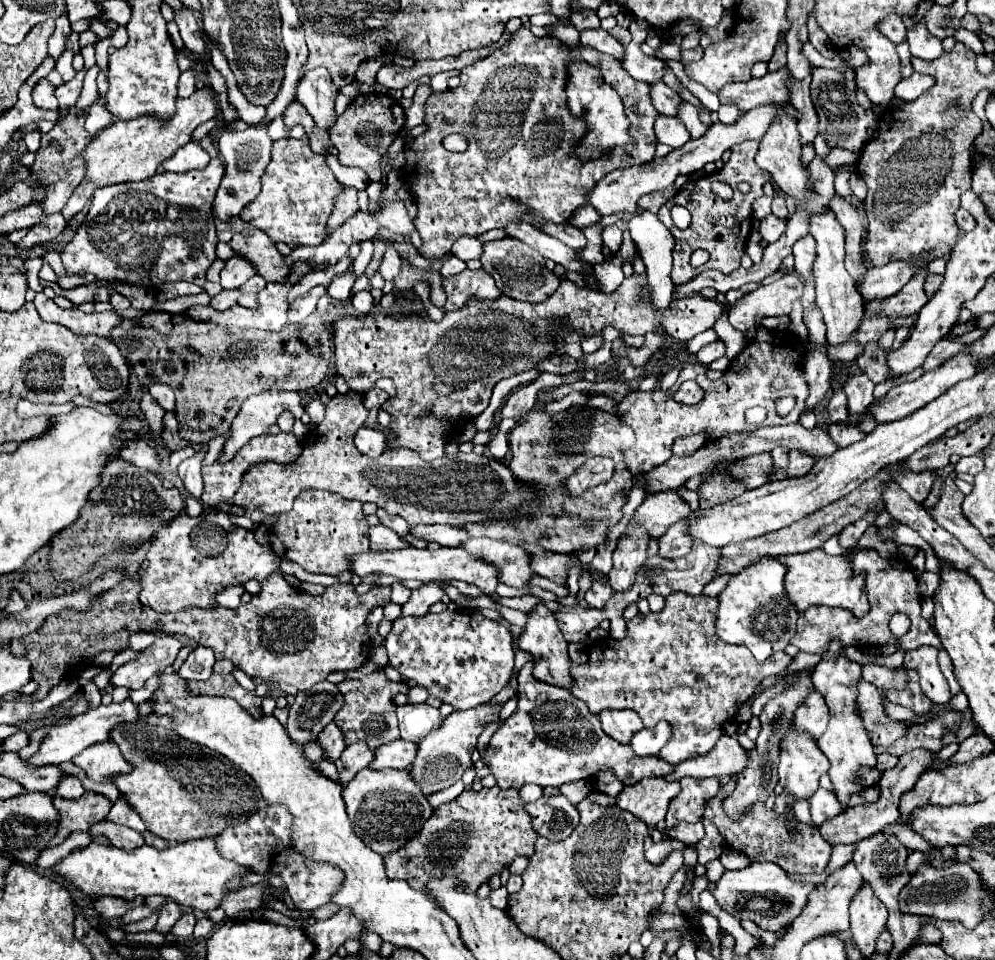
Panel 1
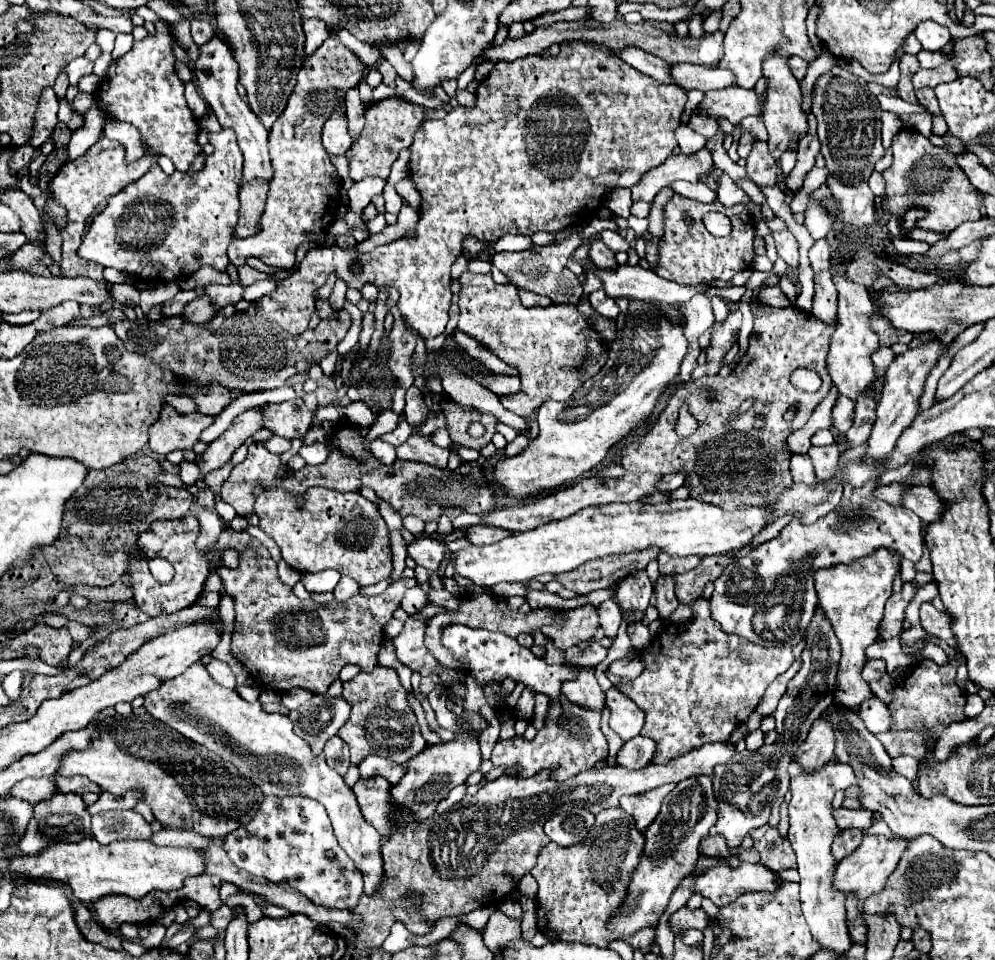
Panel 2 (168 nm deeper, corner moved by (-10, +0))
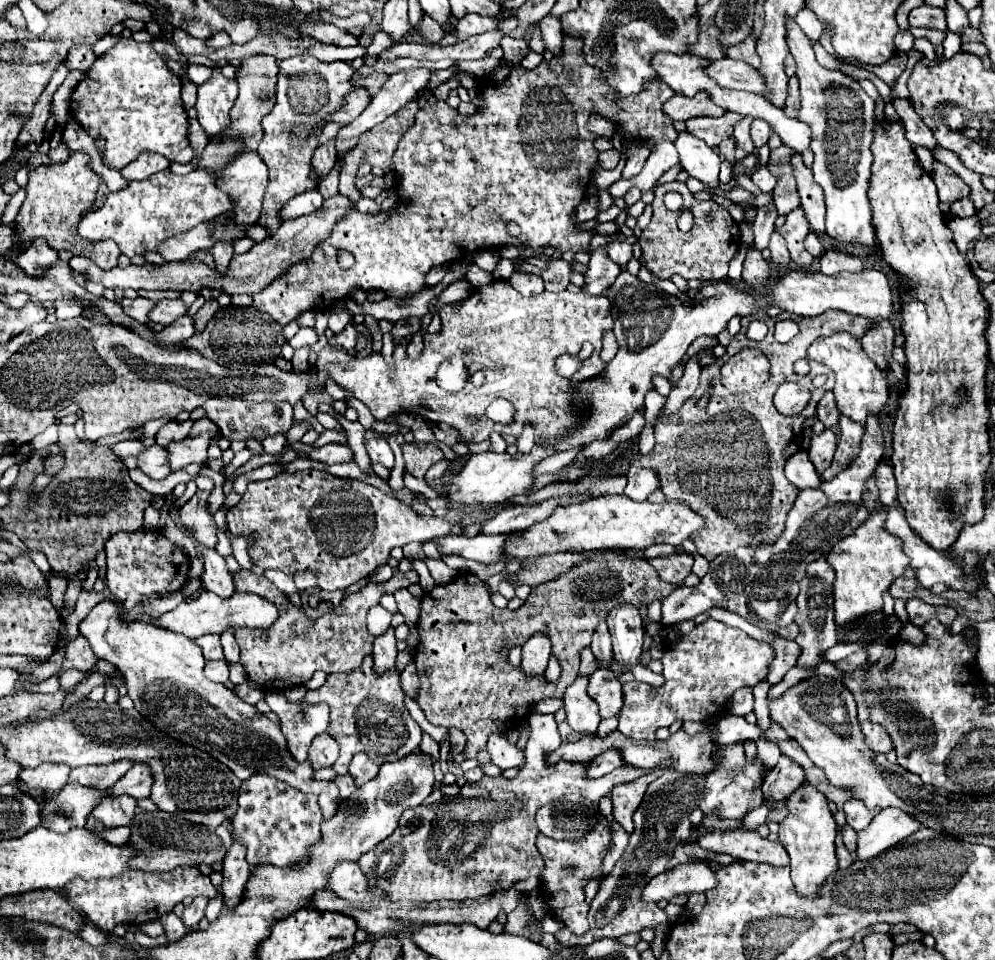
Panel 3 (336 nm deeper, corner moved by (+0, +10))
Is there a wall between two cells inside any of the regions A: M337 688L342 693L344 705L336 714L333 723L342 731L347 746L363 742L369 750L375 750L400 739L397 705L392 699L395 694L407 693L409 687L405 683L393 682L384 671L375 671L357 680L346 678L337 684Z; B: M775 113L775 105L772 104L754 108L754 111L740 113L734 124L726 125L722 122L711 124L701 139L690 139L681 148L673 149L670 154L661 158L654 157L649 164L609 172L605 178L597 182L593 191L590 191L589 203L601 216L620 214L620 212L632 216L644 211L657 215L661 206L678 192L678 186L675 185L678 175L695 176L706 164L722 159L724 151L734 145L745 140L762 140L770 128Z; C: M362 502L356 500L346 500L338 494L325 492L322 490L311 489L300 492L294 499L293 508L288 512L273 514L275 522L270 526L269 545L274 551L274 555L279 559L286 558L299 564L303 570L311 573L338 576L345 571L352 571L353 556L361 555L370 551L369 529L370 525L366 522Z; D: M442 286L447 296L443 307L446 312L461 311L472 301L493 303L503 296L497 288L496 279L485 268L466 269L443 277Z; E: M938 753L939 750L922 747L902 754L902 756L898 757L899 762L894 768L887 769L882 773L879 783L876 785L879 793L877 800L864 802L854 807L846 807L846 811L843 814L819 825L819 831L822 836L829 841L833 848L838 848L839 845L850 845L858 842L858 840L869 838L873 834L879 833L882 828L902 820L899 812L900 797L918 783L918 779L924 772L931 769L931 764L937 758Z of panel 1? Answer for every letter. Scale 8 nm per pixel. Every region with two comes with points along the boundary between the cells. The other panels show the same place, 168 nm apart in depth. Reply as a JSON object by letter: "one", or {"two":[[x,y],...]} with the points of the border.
{"A":"one","B":{"two":[[674,184],[672,183],[661,189],[649,191],[643,195],[637,201],[637,212]]},"C":"one","D":"one","E":"one"}

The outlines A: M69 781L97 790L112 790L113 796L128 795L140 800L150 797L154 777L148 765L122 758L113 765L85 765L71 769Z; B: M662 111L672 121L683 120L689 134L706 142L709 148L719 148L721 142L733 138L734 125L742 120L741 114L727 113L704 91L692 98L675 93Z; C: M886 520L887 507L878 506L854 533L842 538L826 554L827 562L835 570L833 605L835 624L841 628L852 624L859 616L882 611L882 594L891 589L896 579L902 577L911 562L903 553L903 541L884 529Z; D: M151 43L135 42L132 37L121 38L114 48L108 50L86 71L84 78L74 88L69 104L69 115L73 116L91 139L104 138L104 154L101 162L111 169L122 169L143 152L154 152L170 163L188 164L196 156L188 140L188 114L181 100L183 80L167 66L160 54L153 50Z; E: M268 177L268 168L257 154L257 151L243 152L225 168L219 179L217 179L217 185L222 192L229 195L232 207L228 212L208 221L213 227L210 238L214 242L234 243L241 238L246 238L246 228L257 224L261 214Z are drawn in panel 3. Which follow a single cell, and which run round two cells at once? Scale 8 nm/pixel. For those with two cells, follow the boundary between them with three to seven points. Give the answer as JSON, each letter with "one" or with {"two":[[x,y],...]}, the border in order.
{"A":{"two":[[134,762],[115,782],[112,789]]},"B":{"two":[[726,113],[717,116],[690,117],[686,122]]},"C":"one","D":"one","E":"one"}

